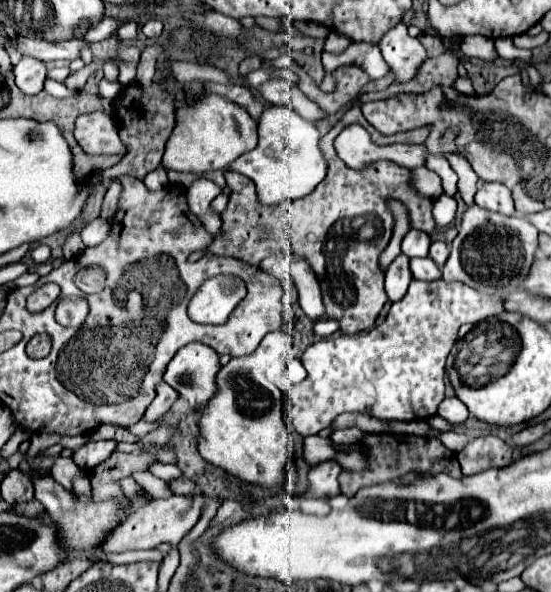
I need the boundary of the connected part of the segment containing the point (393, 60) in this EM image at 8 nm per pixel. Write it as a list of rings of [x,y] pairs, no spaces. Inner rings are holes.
[[[402,22],[382,36],[379,48],[386,64],[396,74],[396,82],[408,82],[426,58],[424,46],[408,34],[408,26]]]

